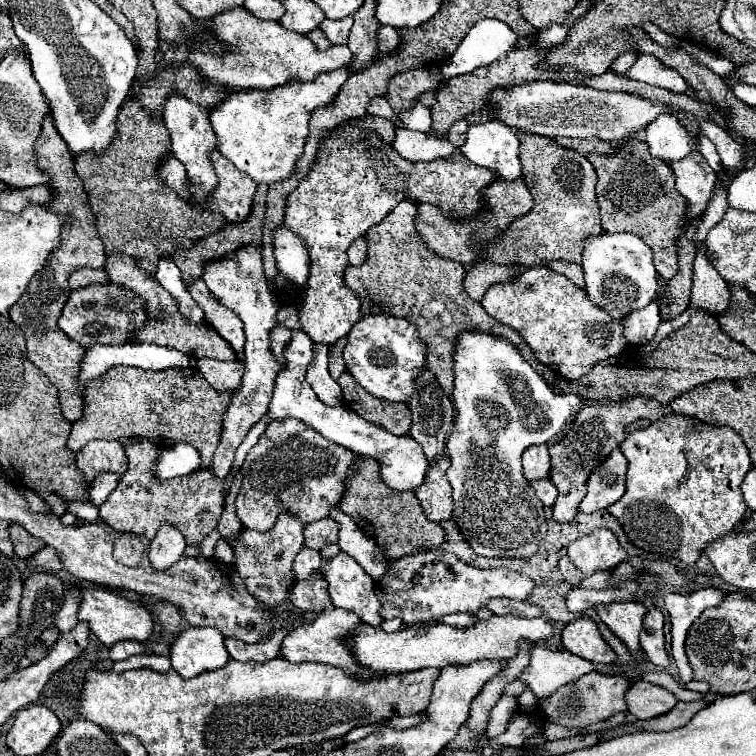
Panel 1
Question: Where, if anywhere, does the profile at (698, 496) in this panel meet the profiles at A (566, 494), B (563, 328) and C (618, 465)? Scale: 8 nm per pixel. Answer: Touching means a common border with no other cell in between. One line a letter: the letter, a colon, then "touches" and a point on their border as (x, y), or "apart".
A: touches (660, 419)
B: apart
C: touches (625, 478)

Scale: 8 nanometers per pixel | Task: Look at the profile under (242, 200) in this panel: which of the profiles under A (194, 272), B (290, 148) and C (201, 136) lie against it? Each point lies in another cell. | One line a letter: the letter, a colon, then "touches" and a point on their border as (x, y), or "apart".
A: touches (250, 208)
B: touches (235, 165)
C: touches (214, 173)

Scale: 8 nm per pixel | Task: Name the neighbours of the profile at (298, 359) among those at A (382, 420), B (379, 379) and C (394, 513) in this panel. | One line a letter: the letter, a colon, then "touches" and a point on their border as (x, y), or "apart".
A: touches (372, 423)
B: apart
C: touches (379, 475)

